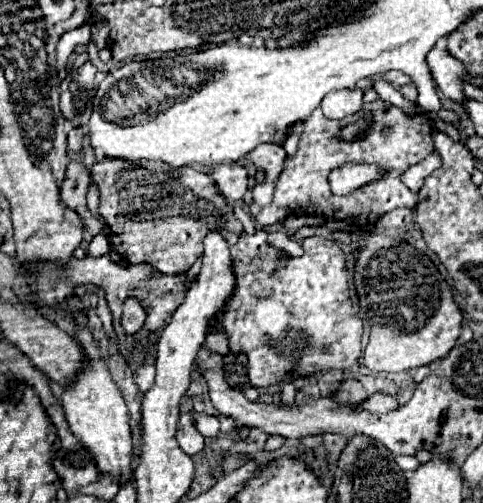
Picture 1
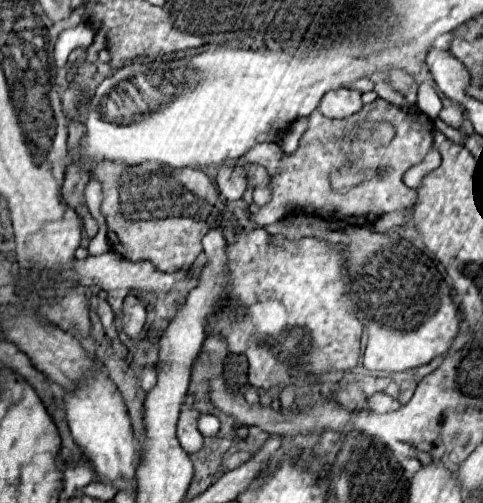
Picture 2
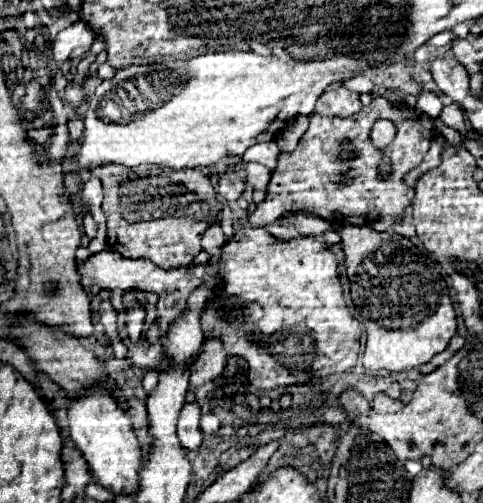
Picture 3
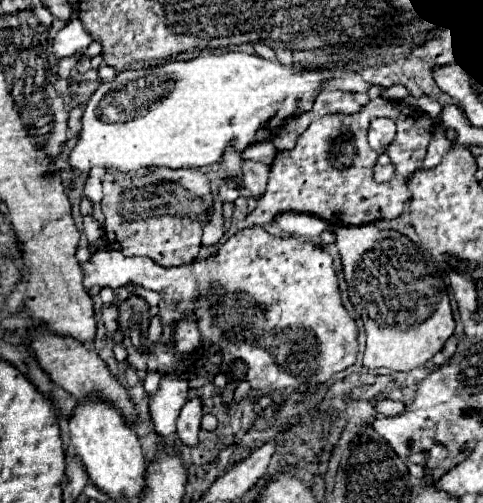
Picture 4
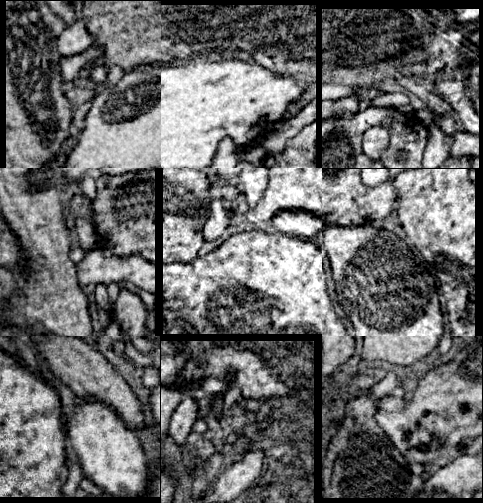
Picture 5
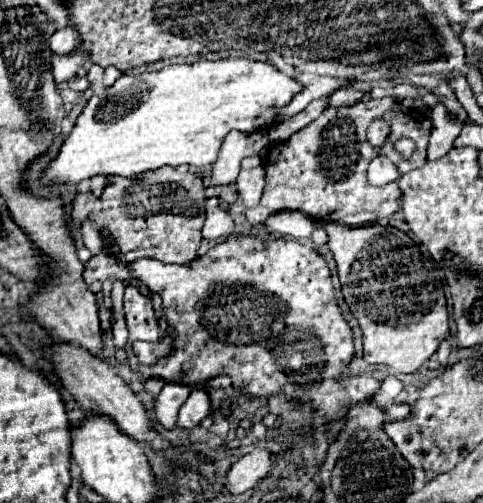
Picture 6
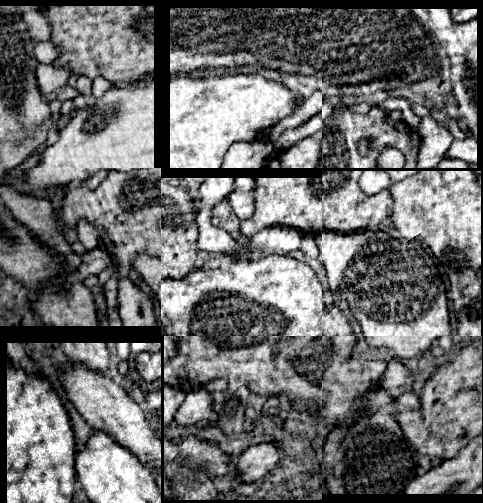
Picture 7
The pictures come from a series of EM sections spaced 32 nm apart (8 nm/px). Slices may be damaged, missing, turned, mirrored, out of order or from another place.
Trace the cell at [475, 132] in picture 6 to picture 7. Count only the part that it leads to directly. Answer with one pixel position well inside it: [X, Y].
[471, 151]

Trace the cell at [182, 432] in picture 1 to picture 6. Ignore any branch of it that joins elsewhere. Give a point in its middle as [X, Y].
[200, 405]

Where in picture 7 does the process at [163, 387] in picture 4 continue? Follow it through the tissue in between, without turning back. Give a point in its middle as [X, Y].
[169, 400]

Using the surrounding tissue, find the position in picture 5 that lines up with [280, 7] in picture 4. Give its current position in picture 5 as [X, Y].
[273, 12]

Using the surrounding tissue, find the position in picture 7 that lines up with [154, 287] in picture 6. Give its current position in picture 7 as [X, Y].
[149, 282]

